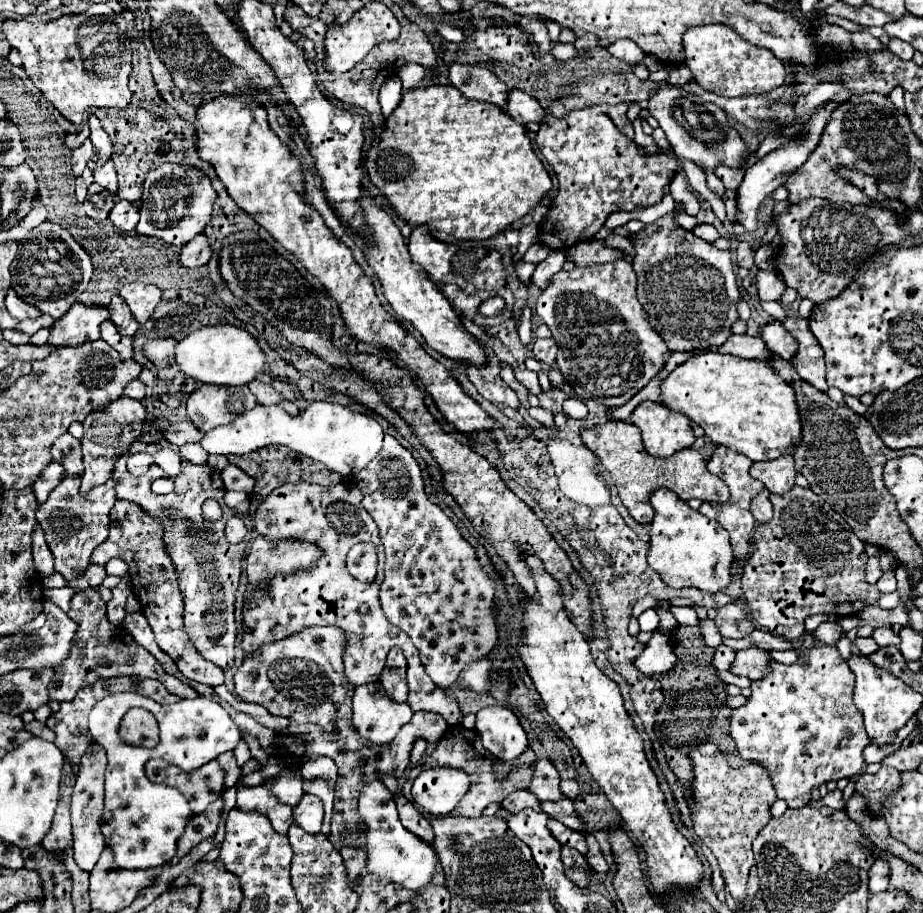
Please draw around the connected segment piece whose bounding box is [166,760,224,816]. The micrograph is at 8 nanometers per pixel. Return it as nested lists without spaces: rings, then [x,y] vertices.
[[[216,760],[204,764],[198,770],[184,772],[180,768],[174,768],[174,774],[166,774],[168,784],[178,788],[190,802],[192,814],[200,814],[208,808],[216,798],[220,798],[224,790],[224,772]]]

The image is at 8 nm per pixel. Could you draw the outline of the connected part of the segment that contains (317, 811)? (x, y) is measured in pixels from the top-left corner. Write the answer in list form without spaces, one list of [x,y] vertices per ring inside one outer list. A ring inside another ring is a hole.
[[[302,794],[300,802],[292,808],[292,820],[302,830],[308,830],[310,834],[318,834],[324,820],[324,808],[322,800],[318,796]]]

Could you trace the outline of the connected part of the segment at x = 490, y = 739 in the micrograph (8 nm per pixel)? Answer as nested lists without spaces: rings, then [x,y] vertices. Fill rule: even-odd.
[[[503,706],[482,708],[476,714],[476,726],[488,752],[504,762],[512,762],[528,748],[528,738],[516,714]]]

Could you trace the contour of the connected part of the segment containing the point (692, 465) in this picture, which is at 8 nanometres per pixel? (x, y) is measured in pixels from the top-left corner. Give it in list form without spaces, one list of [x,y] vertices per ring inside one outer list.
[[[608,420],[592,428],[582,428],[580,438],[598,456],[600,464],[612,474],[622,504],[628,508],[630,516],[640,524],[652,522],[654,518],[654,510],[648,502],[648,496],[654,488],[664,486],[676,492],[680,500],[700,498],[700,500],[710,500],[710,502],[726,502],[730,496],[728,486],[706,470],[706,462],[700,452],[696,452],[694,448],[684,448],[672,454],[668,460],[654,458],[646,450],[642,450],[644,446],[640,440],[640,430],[630,422]]]

